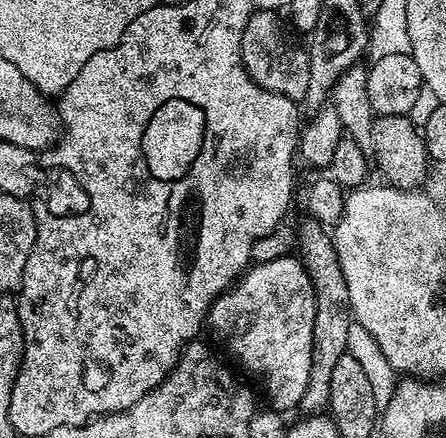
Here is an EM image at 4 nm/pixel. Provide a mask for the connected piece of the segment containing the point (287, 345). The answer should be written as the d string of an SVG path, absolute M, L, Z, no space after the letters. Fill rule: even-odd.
M286 256L268 262L256 261L229 290L216 298L207 314L206 325L227 345L227 350L267 389L270 409L288 412L298 407L305 396L311 371L313 320L315 319L315 289L302 261Z

